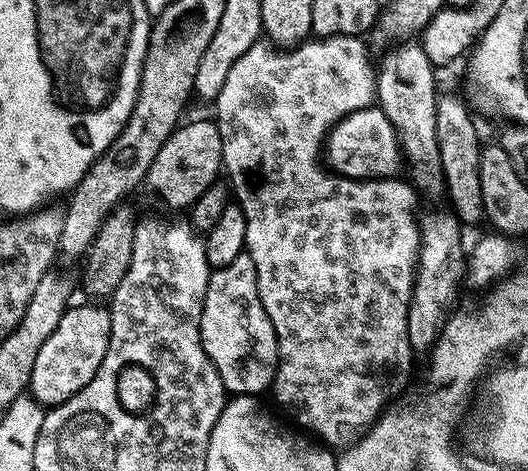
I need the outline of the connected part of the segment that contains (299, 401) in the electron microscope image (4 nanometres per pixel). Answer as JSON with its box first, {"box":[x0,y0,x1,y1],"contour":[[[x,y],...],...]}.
{"box":[214,36,422,450],"contour":[[[325,36],[309,38],[291,50],[277,50],[271,43],[257,42],[254,46],[250,46],[250,50],[242,58],[238,58],[238,62],[230,69],[230,74],[226,74],[226,82],[214,101],[216,108],[214,119],[222,134],[224,159],[222,168],[226,176],[228,172],[227,183],[230,185],[235,203],[239,204],[242,214],[246,214],[244,243],[246,255],[254,258],[254,270],[258,270],[258,294],[262,298],[262,306],[266,306],[266,314],[270,314],[270,322],[274,322],[274,334],[278,338],[280,361],[276,380],[270,389],[271,395],[276,395],[277,402],[292,415],[291,423],[297,429],[311,434],[332,450],[344,450],[355,444],[383,415],[389,405],[401,399],[399,396],[403,394],[404,387],[412,376],[412,359],[414,359],[408,337],[408,315],[412,291],[416,285],[416,261],[420,259],[422,224],[421,221],[416,221],[417,191],[409,183],[403,184],[400,178],[348,180],[331,170],[326,170],[322,163],[322,153],[325,151],[328,134],[332,128],[344,116],[363,108],[373,107],[376,100],[377,69],[374,67],[374,62],[372,66],[364,42],[358,36]]]}

